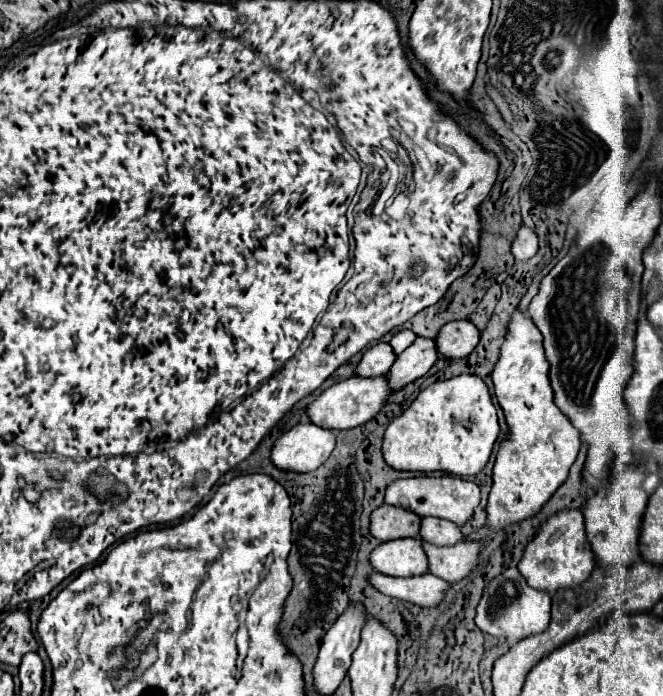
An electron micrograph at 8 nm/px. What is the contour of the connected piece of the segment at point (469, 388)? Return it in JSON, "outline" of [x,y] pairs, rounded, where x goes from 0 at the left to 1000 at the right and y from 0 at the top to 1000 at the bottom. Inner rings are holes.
{"outline":[[[694,537],[640,557],[618,586],[585,609],[576,649],[597,675],[715,684],[739,661],[751,624],[754,612],[736,555],[715,537]]]}

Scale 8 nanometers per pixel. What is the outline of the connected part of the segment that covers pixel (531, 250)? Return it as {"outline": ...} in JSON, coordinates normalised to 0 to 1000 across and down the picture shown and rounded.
{"outline":[[[787,325],[787,328],[781,330],[775,348],[772,348],[772,368],[775,368],[775,374],[781,376],[781,374],[796,374],[796,371],[802,371],[802,368],[808,365],[808,359],[811,359],[808,351],[811,351],[811,348],[808,348],[808,336],[799,333],[793,325]]]}

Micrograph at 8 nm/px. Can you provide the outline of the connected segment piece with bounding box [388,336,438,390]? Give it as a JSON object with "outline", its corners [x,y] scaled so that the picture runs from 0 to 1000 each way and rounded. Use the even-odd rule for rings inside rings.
{"outline":[[[627,483],[627,489],[597,514],[594,526],[585,534],[591,560],[603,560],[621,546],[640,540],[658,523],[658,517],[661,517],[658,489]]]}

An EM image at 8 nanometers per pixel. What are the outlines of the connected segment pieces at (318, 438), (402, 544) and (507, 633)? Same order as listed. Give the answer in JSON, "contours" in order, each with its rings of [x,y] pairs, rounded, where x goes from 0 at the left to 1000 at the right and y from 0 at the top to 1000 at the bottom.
{"contours":[[[[449,606],[416,632],[410,664],[425,675],[471,678],[492,664],[504,641],[504,618],[483,615],[474,606]]],[[[633,773],[576,779],[558,796],[561,813],[588,828],[633,828],[646,822],[646,799]]],[[[766,816],[733,839],[730,856],[718,874],[718,899],[730,911],[739,911],[745,917],[772,917],[775,922],[781,922],[793,914],[824,905],[824,899],[830,897],[830,874],[833,862],[824,851],[799,845],[778,816]]]]}

